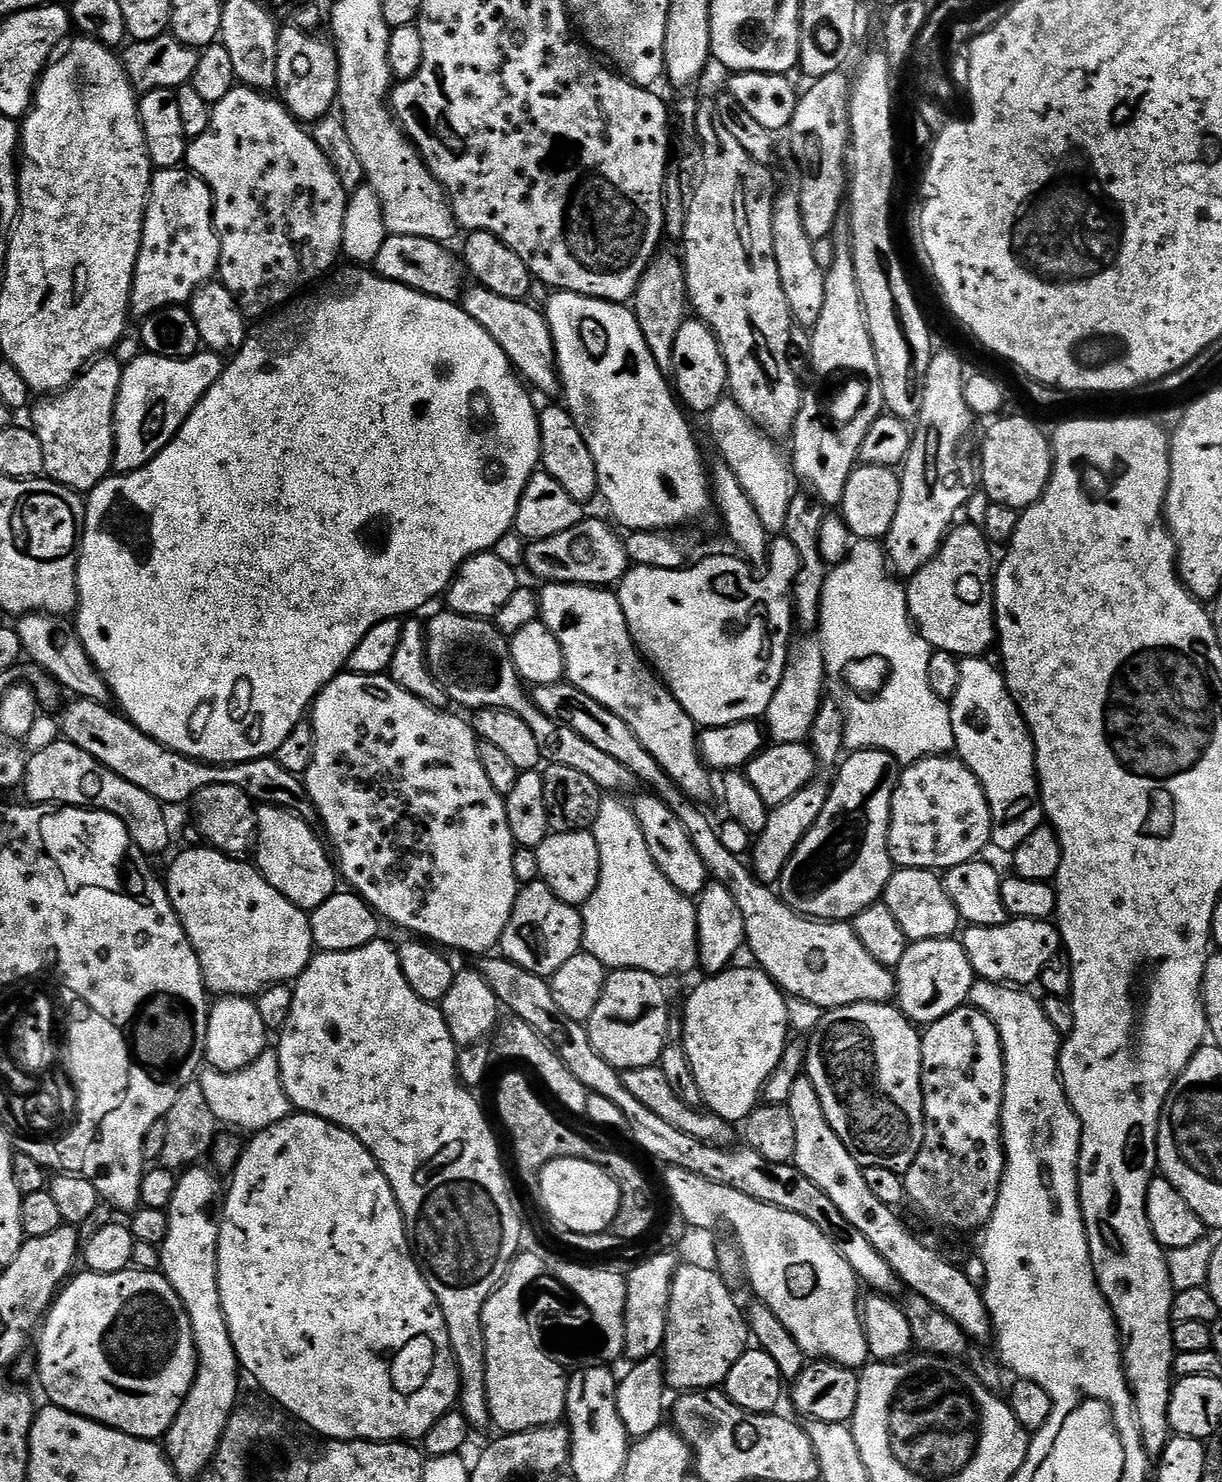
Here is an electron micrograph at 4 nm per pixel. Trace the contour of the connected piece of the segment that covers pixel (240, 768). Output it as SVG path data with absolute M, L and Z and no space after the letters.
M79 698L71 702L73 704L63 705L58 716L59 731L63 739L78 746L78 750L86 750L86 754L102 762L102 766L114 770L114 774L126 778L126 782L134 782L134 786L146 790L146 794L150 794L165 806L187 805L192 797L198 794L198 790L206 786L225 784L238 786L238 790L245 792L257 805L284 808L309 822L317 819L312 801L308 799L305 781L299 775L288 773L275 758L223 766L203 764L200 760L191 760L188 756L162 746L157 740L135 728L127 716L116 710L111 712L108 704Z

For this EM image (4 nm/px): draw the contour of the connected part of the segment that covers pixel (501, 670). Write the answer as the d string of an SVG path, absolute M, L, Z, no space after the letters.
M441 610L432 621L427 621L426 647L432 677L446 690L453 705L461 704L467 710L510 710L518 714L518 718L530 726L534 738L538 738L541 761L579 770L581 774L586 774L586 778L592 779L604 794L619 794L628 798L626 796L631 797L641 791L640 780L630 770L626 770L626 766L610 758L610 754L597 750L591 742L586 742L586 738L574 734L574 730L562 726L557 720L546 718L546 714L538 710L529 689L516 673L509 641L496 629L491 619Z

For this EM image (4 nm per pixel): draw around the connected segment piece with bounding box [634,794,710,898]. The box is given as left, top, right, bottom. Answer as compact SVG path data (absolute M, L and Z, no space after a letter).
M640 794L635 800L634 811L638 826L646 838L646 850L650 850L650 858L654 858L658 870L666 874L666 882L670 882L674 890L689 898L699 897L705 884L709 883L710 877L706 866L698 858L698 852L694 850L694 844L690 842L690 836L686 834L686 828L682 826L682 822L678 822L674 810L670 810L670 806L666 806L666 802L662 802L659 796Z

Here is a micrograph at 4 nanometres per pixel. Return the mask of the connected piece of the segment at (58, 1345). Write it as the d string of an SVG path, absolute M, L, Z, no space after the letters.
M87 1270L81 1271L81 1276L73 1275L61 1287L58 1295L52 1301L52 1307L48 1309L39 1329L40 1345L34 1351L35 1367L38 1369L38 1379L44 1387L44 1392L49 1396L55 1407L73 1412L76 1416L85 1416L91 1420L97 1420L99 1424L105 1424L111 1428L118 1429L131 1436L137 1436L143 1440L159 1441L167 1433L168 1428L174 1422L190 1386L196 1380L196 1347L192 1337L190 1318L182 1306L182 1298L170 1286L170 1282L164 1277L163 1272L137 1272L125 1270L114 1274L98 1274Z

